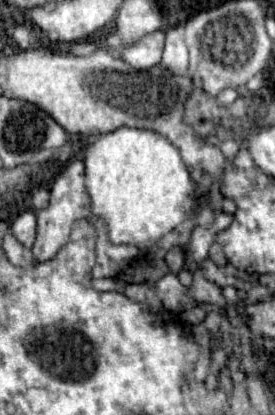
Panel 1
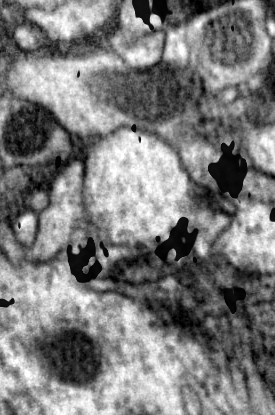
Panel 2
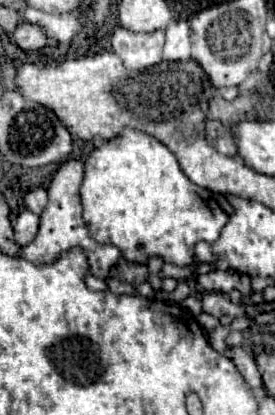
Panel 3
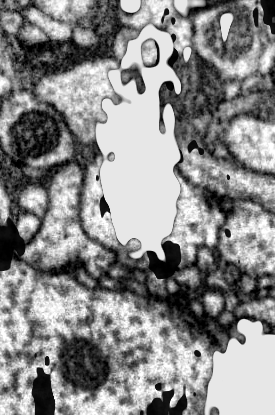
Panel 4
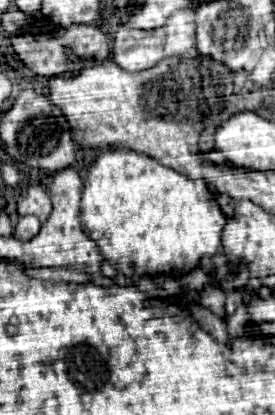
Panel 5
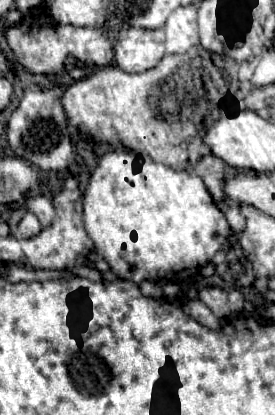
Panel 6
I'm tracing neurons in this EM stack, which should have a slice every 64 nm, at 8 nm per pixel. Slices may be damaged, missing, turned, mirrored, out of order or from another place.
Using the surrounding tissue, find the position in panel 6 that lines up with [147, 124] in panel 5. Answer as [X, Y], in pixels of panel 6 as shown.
[147, 124]

